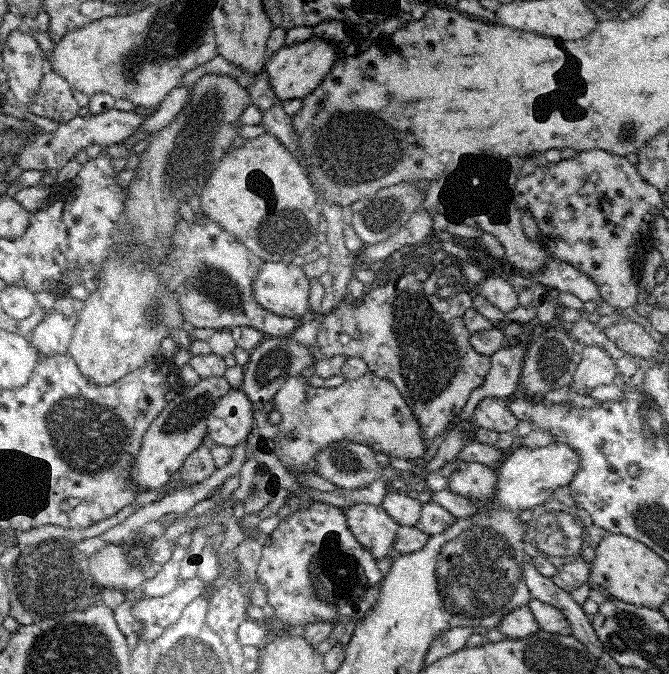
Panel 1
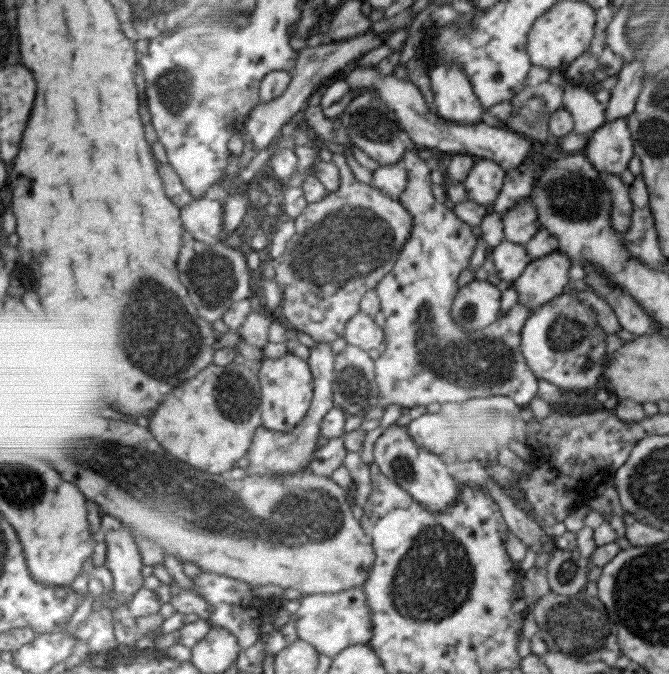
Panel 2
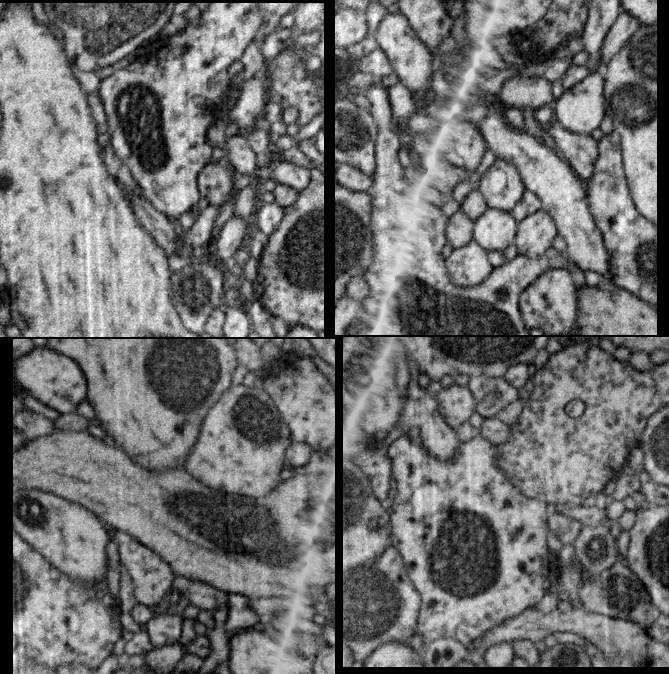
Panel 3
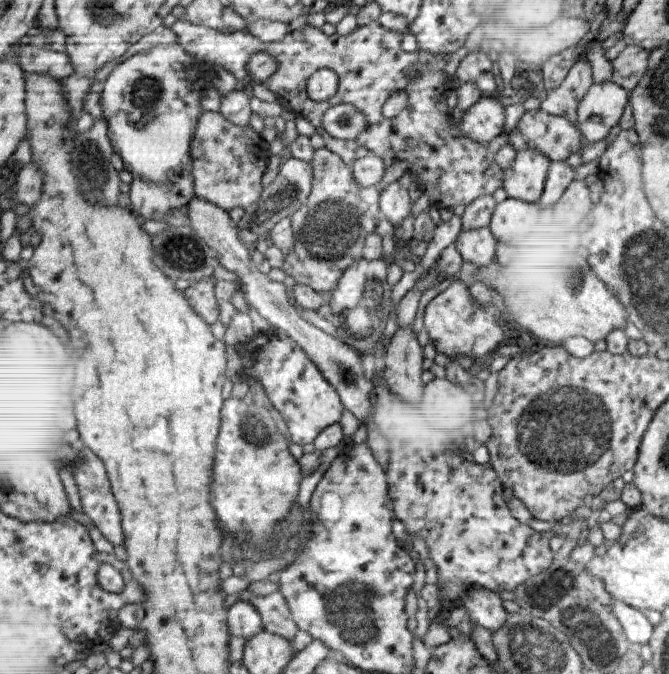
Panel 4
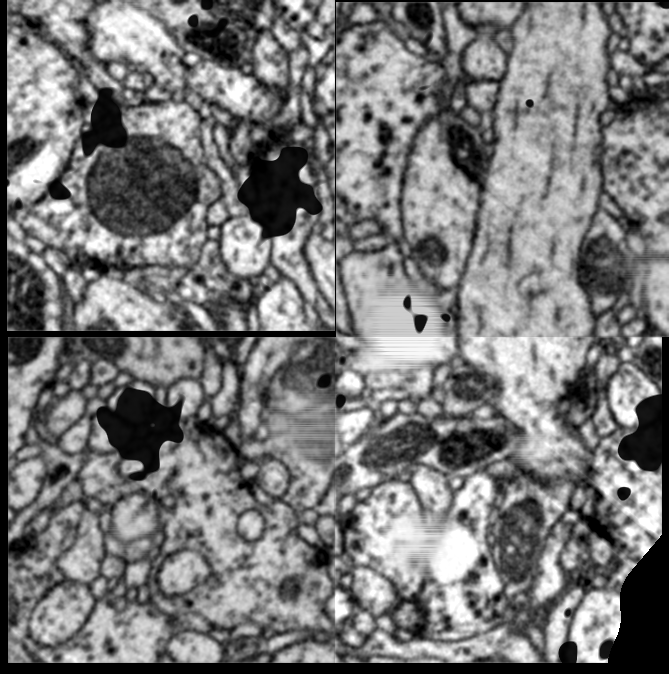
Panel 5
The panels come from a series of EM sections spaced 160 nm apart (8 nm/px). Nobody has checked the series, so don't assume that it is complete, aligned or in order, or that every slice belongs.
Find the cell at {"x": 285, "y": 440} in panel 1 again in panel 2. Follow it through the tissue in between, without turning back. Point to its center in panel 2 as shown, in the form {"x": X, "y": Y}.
{"x": 427, "y": 361}

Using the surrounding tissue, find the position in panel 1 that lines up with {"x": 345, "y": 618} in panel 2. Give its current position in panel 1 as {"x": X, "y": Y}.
{"x": 53, "y": 348}

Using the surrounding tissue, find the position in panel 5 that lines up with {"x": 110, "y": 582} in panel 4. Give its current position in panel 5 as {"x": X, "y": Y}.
{"x": 612, "y": 155}

